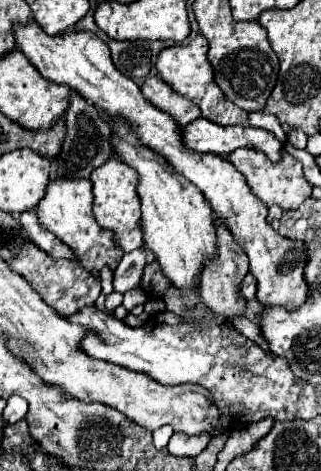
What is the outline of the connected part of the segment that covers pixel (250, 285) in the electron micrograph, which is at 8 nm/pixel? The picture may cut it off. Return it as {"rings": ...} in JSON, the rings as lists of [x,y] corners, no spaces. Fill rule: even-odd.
{"rings":[[[247,273],[245,279],[243,279],[243,283],[241,283],[241,295],[243,295],[243,299],[245,301],[255,299],[255,291],[257,291],[257,281],[255,281],[255,277],[251,273]]]}

